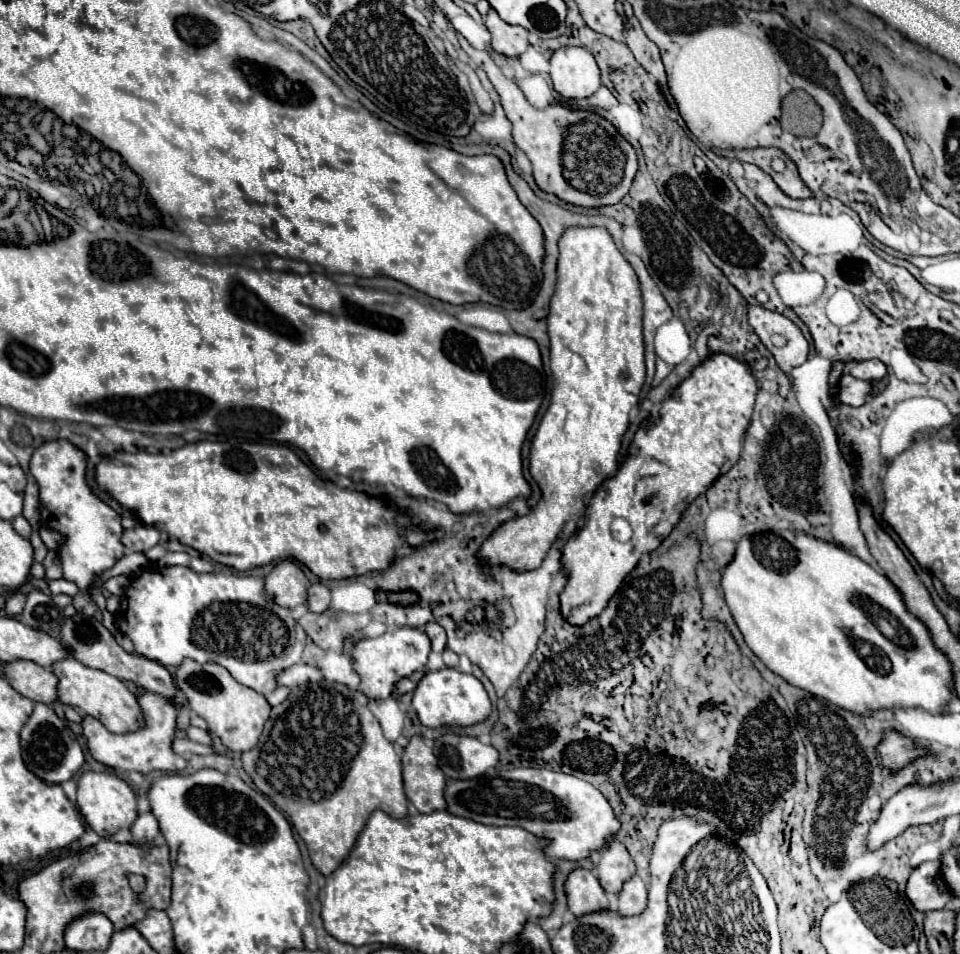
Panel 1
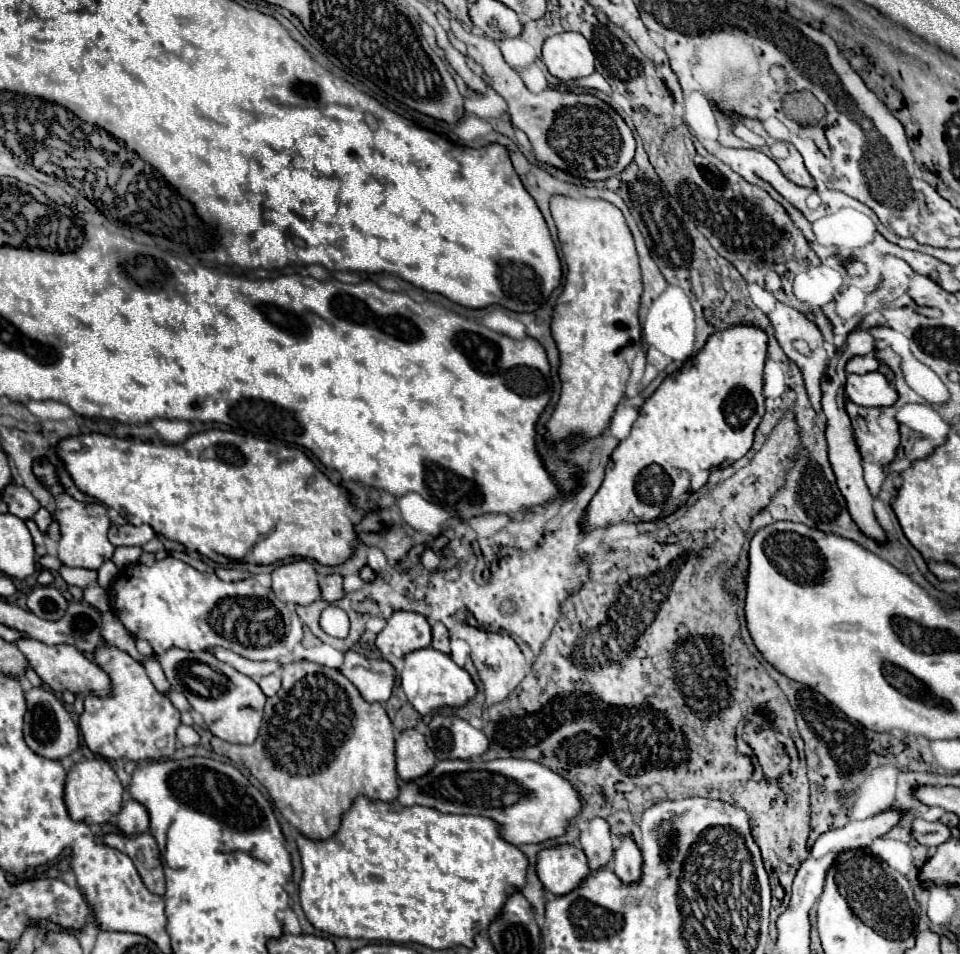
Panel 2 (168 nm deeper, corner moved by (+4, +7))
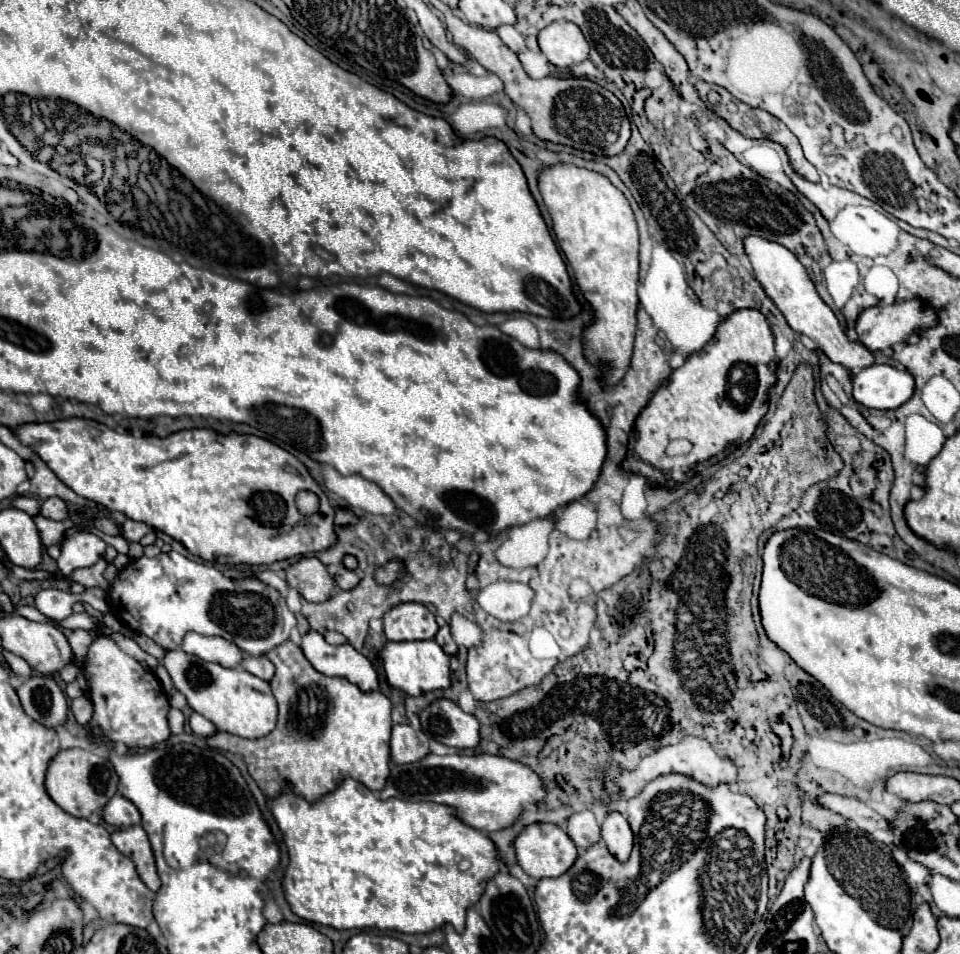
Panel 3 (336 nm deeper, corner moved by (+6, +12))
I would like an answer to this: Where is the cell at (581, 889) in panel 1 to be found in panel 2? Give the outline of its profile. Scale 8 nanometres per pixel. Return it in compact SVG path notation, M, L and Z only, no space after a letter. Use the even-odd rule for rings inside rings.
M573 845L543 849L537 857L537 873L547 891L561 897L577 889L589 877L585 853Z

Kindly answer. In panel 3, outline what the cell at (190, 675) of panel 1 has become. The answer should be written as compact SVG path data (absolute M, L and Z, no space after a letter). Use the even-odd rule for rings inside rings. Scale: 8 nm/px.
M183 650L167 652L163 664L175 688L187 698L189 706L207 720L211 720L217 726L217 730L253 740L269 734L275 728L277 702L271 694L269 682L241 668L223 668L211 662L201 662L201 658L193 658Z

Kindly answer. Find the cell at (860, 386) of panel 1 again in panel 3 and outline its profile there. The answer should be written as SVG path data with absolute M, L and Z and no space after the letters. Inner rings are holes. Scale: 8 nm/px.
M873 364L853 376L853 398L875 410L895 410L915 392L915 380L907 370L889 364Z

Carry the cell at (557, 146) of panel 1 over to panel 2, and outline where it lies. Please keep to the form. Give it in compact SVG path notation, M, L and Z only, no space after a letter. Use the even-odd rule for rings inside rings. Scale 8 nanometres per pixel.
M453 17L449 21L453 35L467 45L467 55L473 57L485 69L485 73L493 79L491 87L507 101L511 123L529 137L537 161L553 165L561 171L573 173L575 177L589 181L605 181L609 177L617 177L633 161L635 157L633 133L607 103L593 95L585 93L575 95L555 89L545 89L537 95L529 93L519 73L505 63L495 41L465 31L461 23L455 21Z

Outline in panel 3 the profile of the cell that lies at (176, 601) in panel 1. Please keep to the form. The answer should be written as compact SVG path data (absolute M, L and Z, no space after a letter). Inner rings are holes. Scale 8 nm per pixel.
M171 550L161 552L155 558L141 556L129 562L109 588L111 612L125 622L131 630L149 636L165 650L177 650L185 632L197 632L201 636L219 636L237 644L249 656L263 656L273 646L289 640L289 632L295 628L295 614L287 608L285 598L261 580L231 580L223 576L211 562L197 562Z

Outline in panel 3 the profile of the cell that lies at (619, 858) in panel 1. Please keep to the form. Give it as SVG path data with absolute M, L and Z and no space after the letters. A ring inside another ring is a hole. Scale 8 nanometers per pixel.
M591 810L571 814L567 818L567 834L579 850L585 850L585 846L591 846L593 842L601 840L601 828Z

